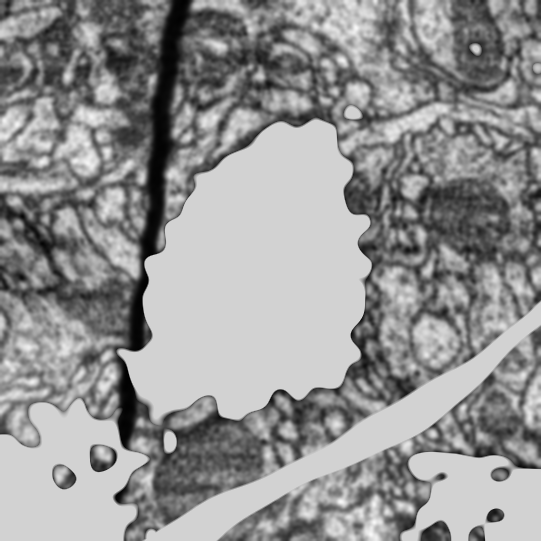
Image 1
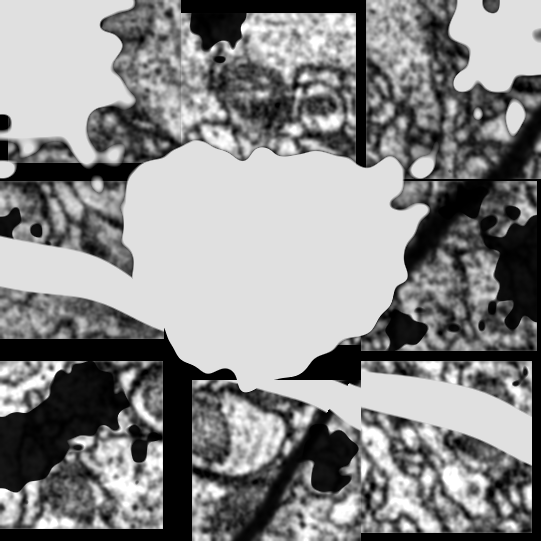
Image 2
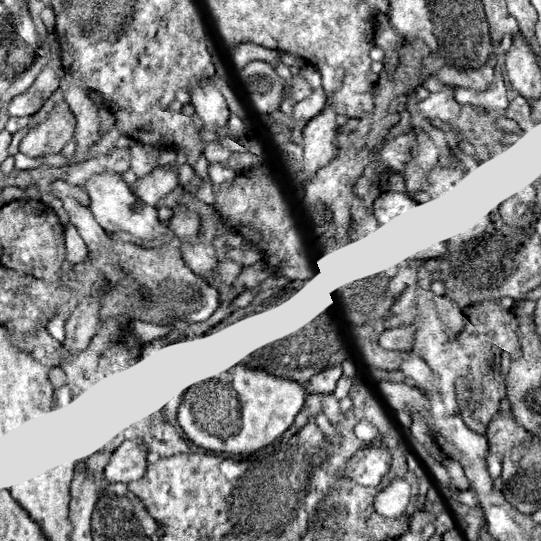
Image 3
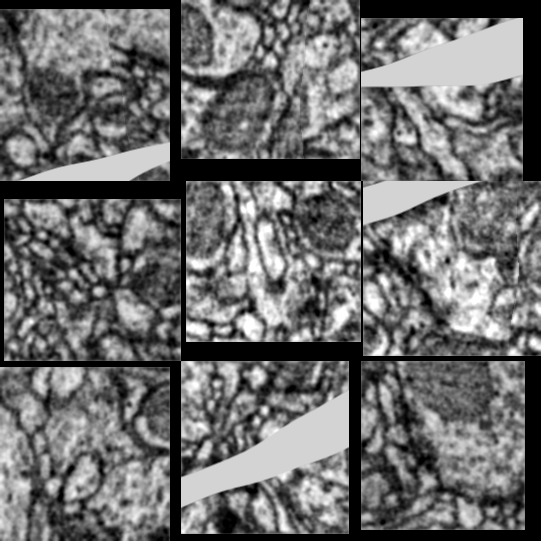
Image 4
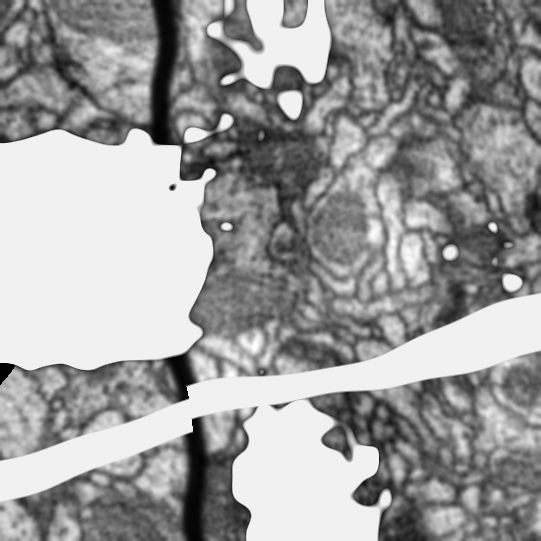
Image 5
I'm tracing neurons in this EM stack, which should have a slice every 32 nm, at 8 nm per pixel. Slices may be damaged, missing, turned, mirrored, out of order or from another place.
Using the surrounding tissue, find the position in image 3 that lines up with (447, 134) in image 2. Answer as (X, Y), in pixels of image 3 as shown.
(380, 118)

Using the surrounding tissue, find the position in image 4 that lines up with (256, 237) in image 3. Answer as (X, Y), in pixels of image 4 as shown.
(415, 279)

